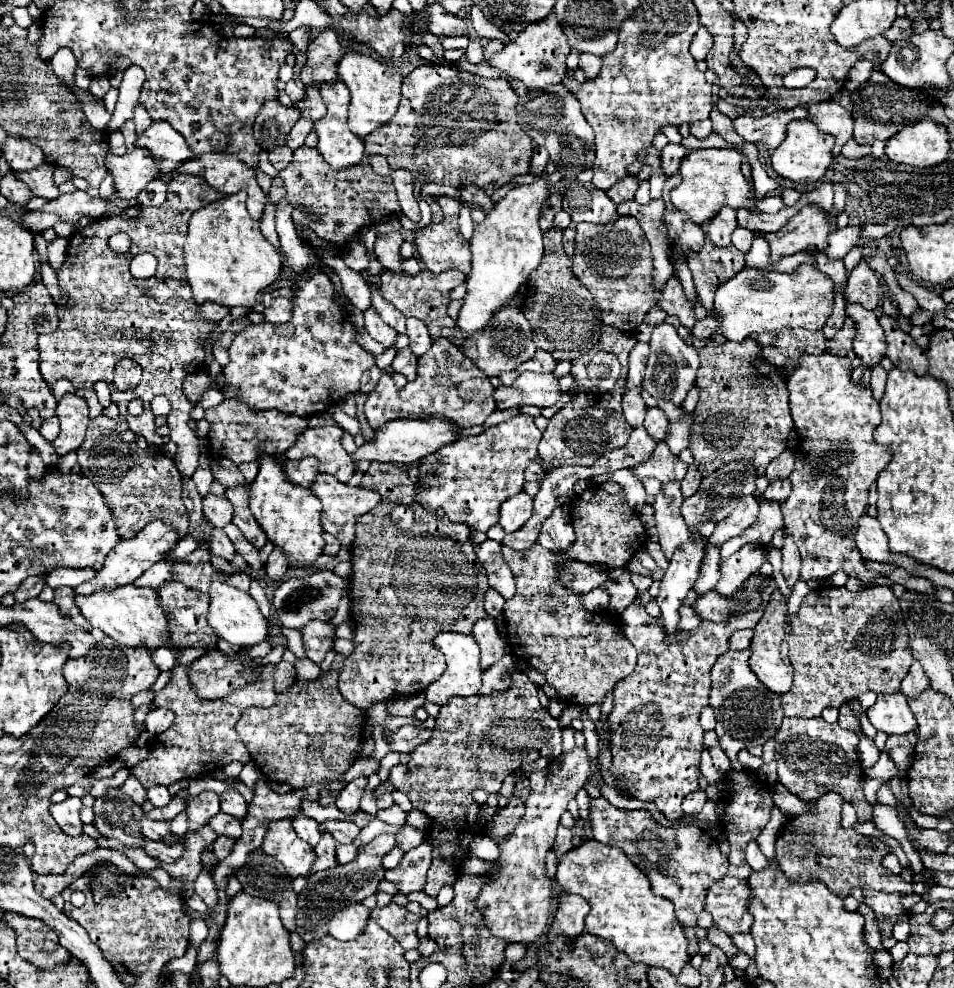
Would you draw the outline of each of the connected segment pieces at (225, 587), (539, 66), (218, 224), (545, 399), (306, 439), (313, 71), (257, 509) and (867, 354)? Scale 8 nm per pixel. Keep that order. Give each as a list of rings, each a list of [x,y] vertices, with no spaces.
[[[217,580],[217,582],[211,584],[209,596],[211,596],[211,606],[209,606],[207,622],[215,628],[215,632],[221,638],[225,638],[227,642],[231,642],[235,646],[253,646],[253,644],[259,644],[259,642],[267,640],[267,636],[269,636],[269,622],[261,614],[261,610],[257,608],[257,604],[255,604],[251,594],[241,592],[239,588],[233,588],[227,582]]]
[[[551,14],[537,24],[529,24],[515,40],[505,44],[505,48],[501,52],[493,54],[489,60],[489,66],[501,70],[503,74],[511,76],[517,82],[523,82],[527,88],[543,90],[543,88],[559,84],[563,80],[565,70],[567,70],[565,58],[567,58],[569,50],[571,48],[567,44],[565,34],[561,32],[557,16]]]
[[[245,192],[229,194],[197,210],[189,220],[185,268],[197,304],[215,302],[229,308],[253,308],[257,304],[257,296],[273,284],[281,270],[281,254],[265,240],[259,230],[259,222],[249,216],[245,200]]]
[[[523,372],[517,376],[517,380],[511,386],[499,386],[493,394],[497,400],[497,410],[505,408],[519,408],[519,406],[553,406],[559,402],[563,392],[559,390],[559,378],[549,374],[533,374]]]
[[[339,426],[305,428],[305,432],[301,432],[301,440],[297,440],[297,444],[293,444],[293,448],[285,452],[285,456],[289,460],[315,456],[321,460],[321,472],[337,476],[339,482],[349,482],[355,472],[355,464],[351,454],[341,444],[343,432],[345,430]]]
[[[327,28],[319,32],[307,46],[307,62],[301,70],[301,82],[303,84],[323,84],[323,82],[335,82],[337,80],[337,64],[343,56],[343,48],[337,40],[337,32]]]
[[[261,454],[257,462],[259,474],[251,484],[249,508],[259,526],[265,530],[267,538],[275,546],[283,548],[291,566],[297,562],[309,566],[325,546],[321,536],[323,528],[319,524],[321,502],[317,500],[317,496],[313,496],[313,492],[309,492],[309,488],[301,488],[299,484],[289,484],[289,480],[285,480],[285,460],[277,460],[277,456],[271,454]]]
[[[845,302],[845,310],[849,318],[855,320],[855,354],[867,368],[879,364],[881,356],[885,356],[885,336],[881,324],[877,322],[877,312],[857,302]]]

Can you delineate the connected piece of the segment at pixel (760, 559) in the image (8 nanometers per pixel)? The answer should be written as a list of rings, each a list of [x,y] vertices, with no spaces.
[[[749,542],[741,546],[735,554],[721,562],[721,580],[717,584],[717,592],[723,596],[731,596],[753,572],[767,562],[767,548],[763,544]]]

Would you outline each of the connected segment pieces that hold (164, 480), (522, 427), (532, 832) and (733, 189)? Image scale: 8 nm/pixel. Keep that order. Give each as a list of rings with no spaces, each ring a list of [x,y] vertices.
[[[97,416],[97,418],[89,420],[85,442],[81,444],[77,454],[79,454],[79,466],[81,466],[83,476],[91,478],[93,484],[97,484],[97,488],[101,488],[109,508],[113,510],[117,532],[121,538],[133,538],[147,522],[157,520],[157,518],[165,520],[167,524],[173,524],[181,536],[187,534],[189,516],[185,516],[187,510],[181,500],[181,472],[177,470],[175,462],[161,452],[161,448],[155,448],[155,452],[149,448],[147,450],[139,448],[135,444],[135,434],[129,430],[125,418],[117,416],[111,420],[107,416]]]
[[[517,414],[507,422],[485,428],[479,436],[459,438],[455,444],[425,456],[419,462],[415,500],[429,512],[441,508],[451,522],[465,522],[471,530],[487,532],[499,522],[499,506],[517,494],[523,484],[523,470],[539,458],[537,446],[543,434],[529,414]]]
[[[575,746],[559,758],[559,764],[553,762],[545,770],[535,770],[531,774],[527,810],[515,830],[507,838],[497,840],[499,858],[493,862],[495,868],[485,874],[489,882],[477,896],[477,910],[483,914],[483,922],[493,936],[505,942],[521,942],[529,948],[547,932],[553,916],[553,886],[545,870],[545,854],[555,842],[561,814],[569,800],[575,798],[577,790],[587,782],[589,774],[589,754],[585,746]]]
[[[711,148],[711,150],[691,150],[689,156],[685,156],[681,160],[681,184],[675,186],[671,190],[671,202],[677,210],[681,212],[687,212],[687,216],[695,222],[695,224],[701,224],[705,220],[711,220],[715,216],[715,212],[721,208],[721,206],[731,206],[731,208],[749,208],[753,212],[757,212],[753,208],[753,204],[749,202],[749,198],[755,198],[753,194],[753,188],[747,184],[747,180],[743,178],[743,172],[741,172],[741,158],[743,154],[739,150],[733,150],[733,148]]]

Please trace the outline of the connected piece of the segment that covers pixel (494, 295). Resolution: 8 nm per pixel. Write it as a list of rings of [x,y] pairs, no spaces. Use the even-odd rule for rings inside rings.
[[[543,180],[529,186],[517,186],[487,212],[481,224],[475,224],[471,238],[471,272],[465,280],[467,294],[457,316],[457,328],[473,334],[481,332],[497,310],[505,308],[515,298],[519,288],[527,282],[529,274],[541,264],[543,258],[543,232],[539,228],[541,202],[549,196],[549,188]]]

